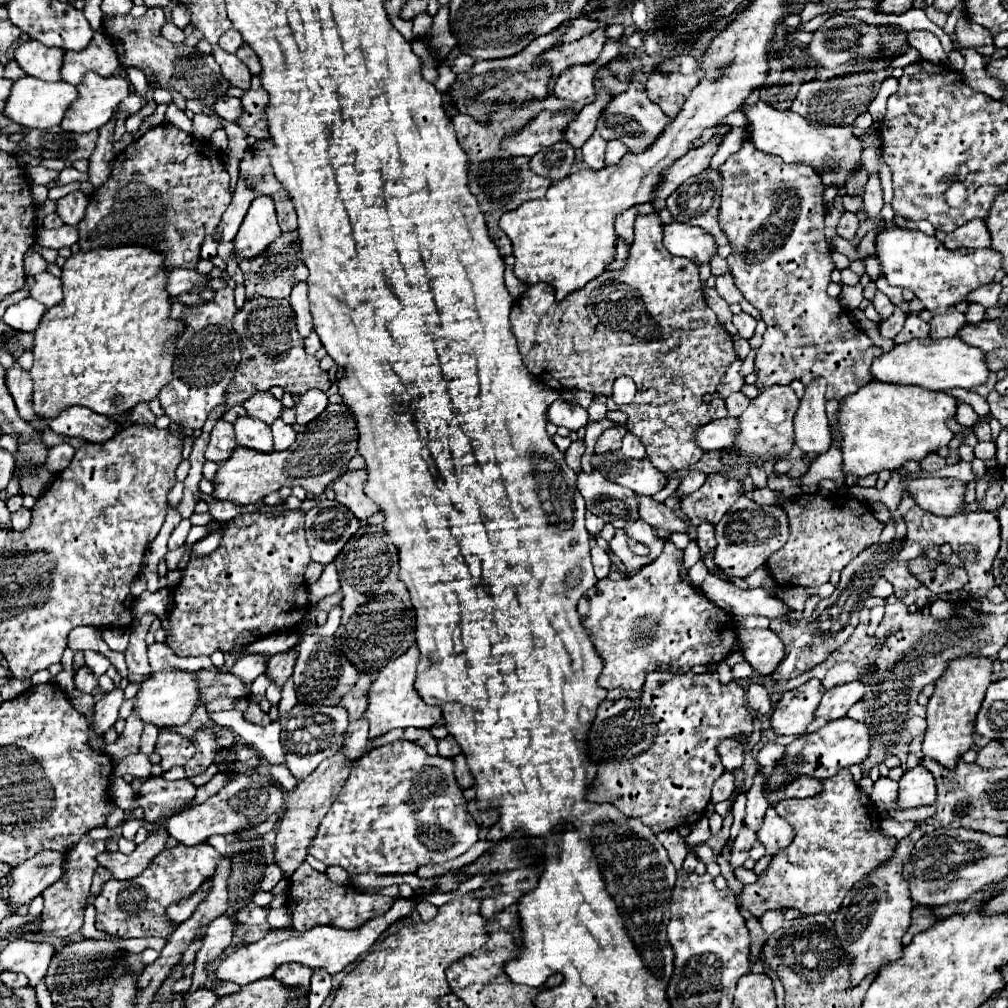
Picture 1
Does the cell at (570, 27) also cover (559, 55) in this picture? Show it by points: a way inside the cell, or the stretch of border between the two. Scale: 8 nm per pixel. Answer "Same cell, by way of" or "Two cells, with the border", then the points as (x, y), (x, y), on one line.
Two cells, with the border (560, 42), (570, 43), (581, 40), (583, 37), (591, 34), (596, 28), (605, 26)

